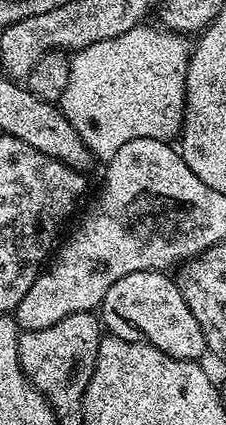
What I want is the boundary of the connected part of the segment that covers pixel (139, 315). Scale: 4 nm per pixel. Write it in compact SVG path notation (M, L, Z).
M162 271L131 272L131 276L123 276L123 280L111 284L103 303L104 310L103 322L108 333L124 342L134 341L133 330L138 330L141 333L138 335L149 345L159 348L167 356L188 362L201 360L209 346L206 327L187 304L182 287L176 286Z

